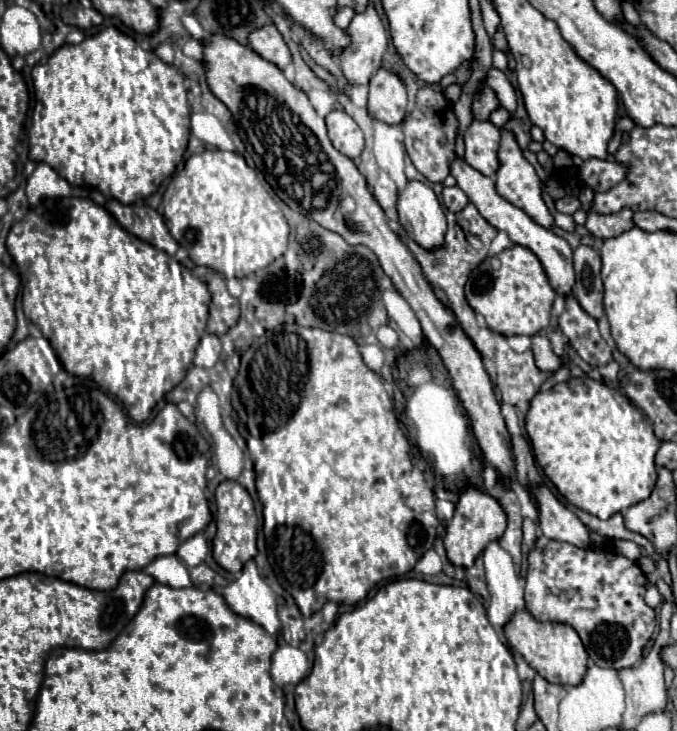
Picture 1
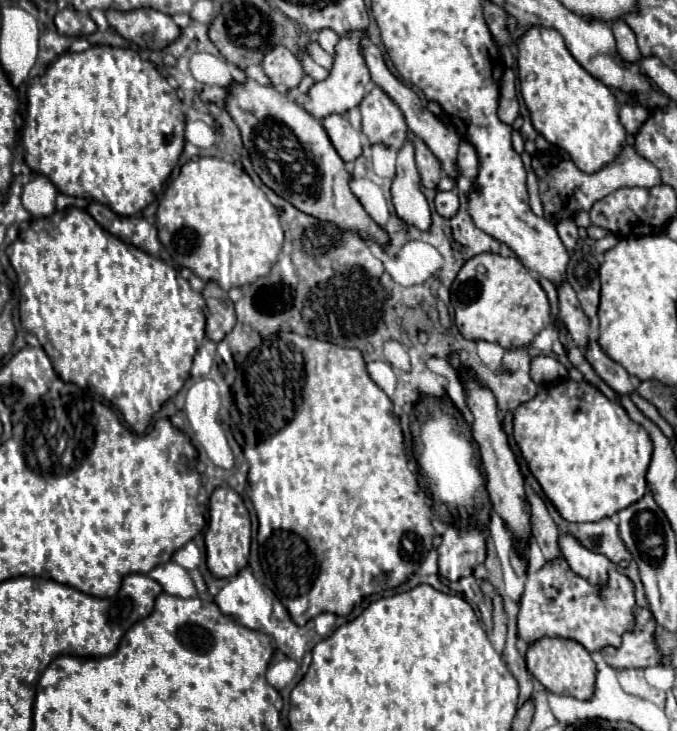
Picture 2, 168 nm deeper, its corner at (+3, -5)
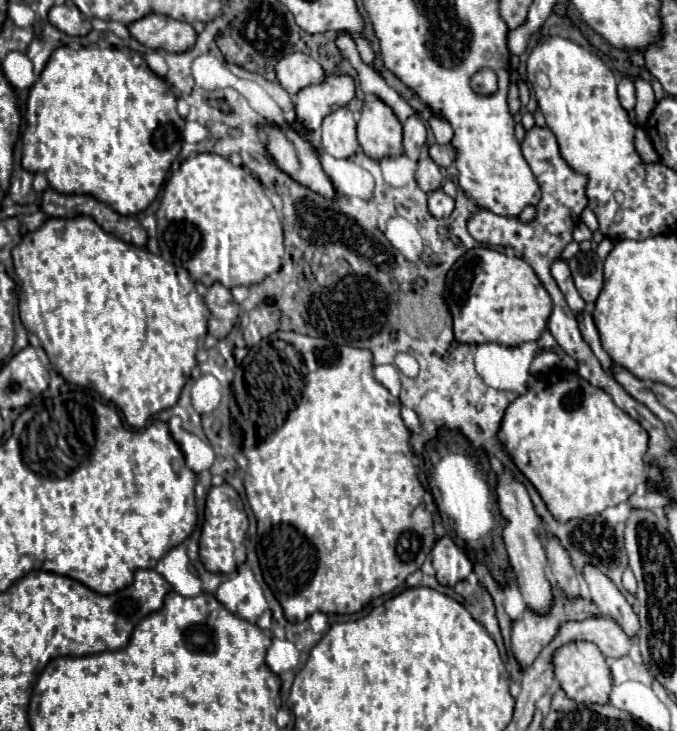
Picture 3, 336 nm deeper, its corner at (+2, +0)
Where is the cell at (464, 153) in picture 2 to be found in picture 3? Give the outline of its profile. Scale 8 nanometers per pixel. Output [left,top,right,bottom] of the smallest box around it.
[428,143,454,167]

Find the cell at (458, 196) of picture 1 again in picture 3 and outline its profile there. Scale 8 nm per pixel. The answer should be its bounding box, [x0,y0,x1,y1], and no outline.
[428,189,454,219]

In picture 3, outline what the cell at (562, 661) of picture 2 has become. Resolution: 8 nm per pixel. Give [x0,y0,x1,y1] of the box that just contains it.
[554,641,612,705]

